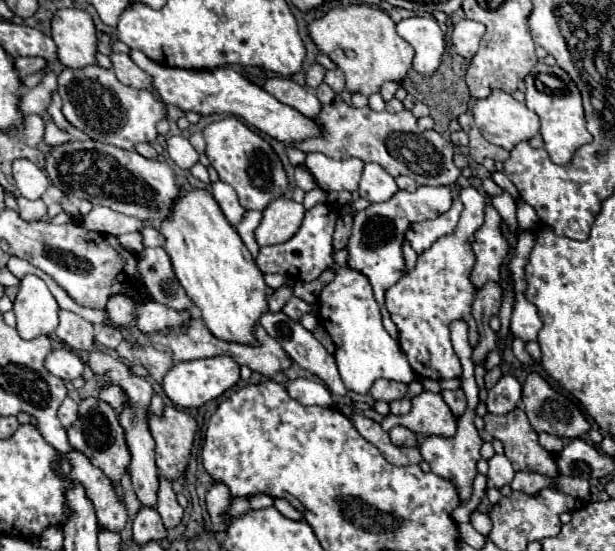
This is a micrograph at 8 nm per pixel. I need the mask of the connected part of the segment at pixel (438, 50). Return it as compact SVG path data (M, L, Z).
M412 16L398 22L396 30L416 50L412 68L422 76L432 76L440 68L446 50L444 32L438 22L428 16Z

